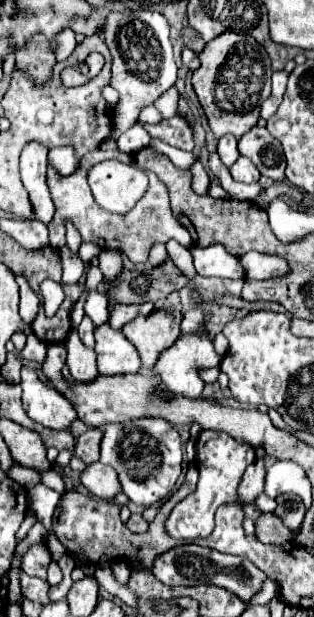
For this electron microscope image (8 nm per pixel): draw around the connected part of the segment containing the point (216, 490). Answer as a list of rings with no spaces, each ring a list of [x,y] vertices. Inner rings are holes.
[[[201,431],[197,439],[197,469],[199,483],[197,489],[179,501],[171,515],[165,521],[165,531],[173,539],[199,539],[209,537],[213,529],[213,517],[221,503],[237,503],[237,485],[241,481],[243,471],[256,460],[253,446],[245,446],[225,432]]]

